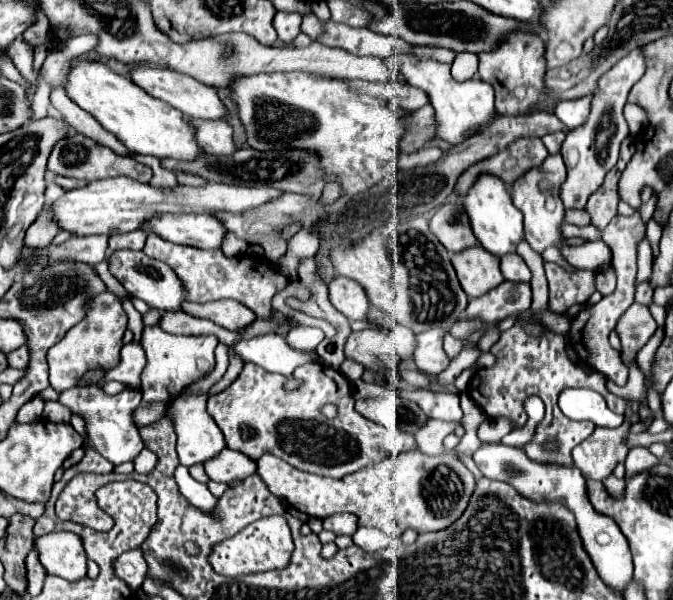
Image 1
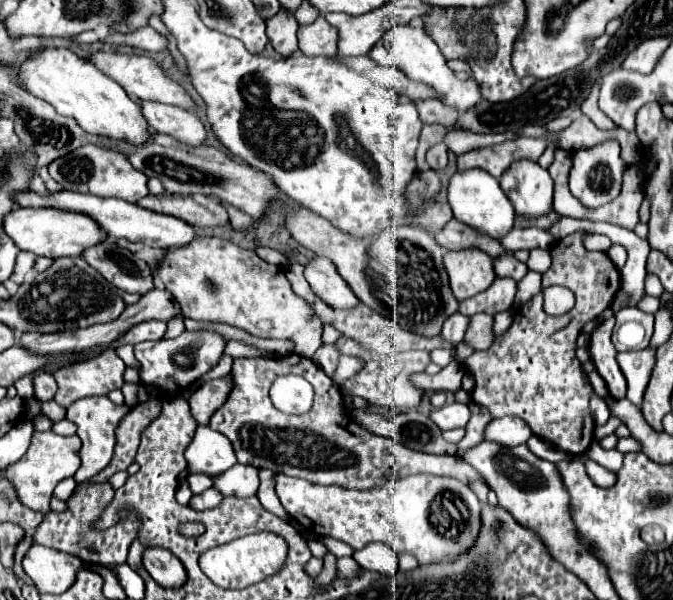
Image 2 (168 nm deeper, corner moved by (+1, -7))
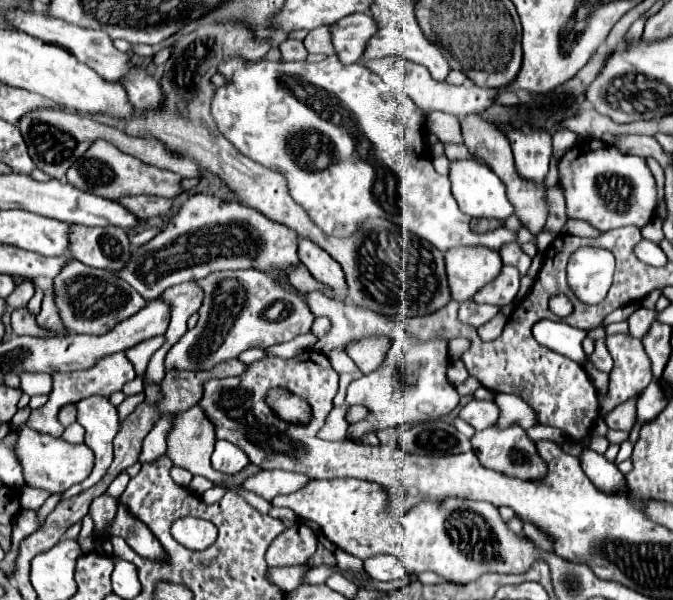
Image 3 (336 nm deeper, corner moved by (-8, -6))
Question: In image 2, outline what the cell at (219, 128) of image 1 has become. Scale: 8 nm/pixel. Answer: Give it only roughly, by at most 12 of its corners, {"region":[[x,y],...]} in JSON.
{"region":[[143,99],[141,113],[155,131],[191,147],[205,145],[197,115]]}

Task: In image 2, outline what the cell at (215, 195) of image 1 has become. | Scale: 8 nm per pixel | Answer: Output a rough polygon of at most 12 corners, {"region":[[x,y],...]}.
{"region":[[13,209],[3,231],[21,251],[79,257],[107,237],[81,213]]}

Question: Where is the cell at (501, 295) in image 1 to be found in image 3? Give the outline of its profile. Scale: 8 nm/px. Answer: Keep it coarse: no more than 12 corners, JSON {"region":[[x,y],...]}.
{"region":[[504,266],[500,276],[474,296],[478,304],[510,304],[520,274]]}

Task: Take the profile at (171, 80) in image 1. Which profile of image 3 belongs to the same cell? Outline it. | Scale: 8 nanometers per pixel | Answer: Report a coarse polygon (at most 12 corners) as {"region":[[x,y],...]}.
{"region":[[8,12],[16,30],[66,48],[108,82],[132,68],[100,30]]}

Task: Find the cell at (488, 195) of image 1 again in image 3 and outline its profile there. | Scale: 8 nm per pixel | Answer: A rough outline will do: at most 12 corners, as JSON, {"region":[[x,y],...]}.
{"region":[[476,160],[450,164],[452,194],[472,218],[514,214],[504,182]]}

